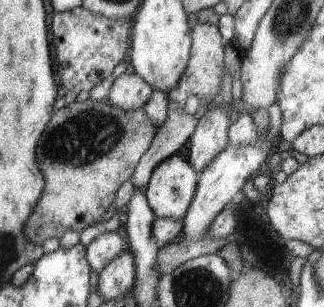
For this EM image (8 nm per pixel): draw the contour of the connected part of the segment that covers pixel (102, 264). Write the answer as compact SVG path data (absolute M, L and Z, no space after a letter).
M116 232L100 233L86 245L86 261L96 277L106 267L110 260L120 255L126 249L127 243Z

